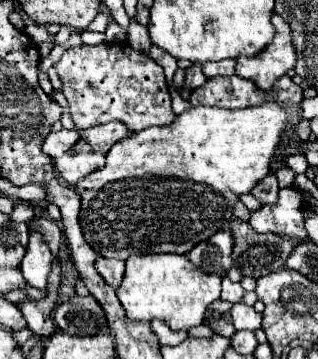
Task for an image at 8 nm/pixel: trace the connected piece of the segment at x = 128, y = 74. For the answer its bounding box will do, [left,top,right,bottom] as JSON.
[56,42,176,132]

